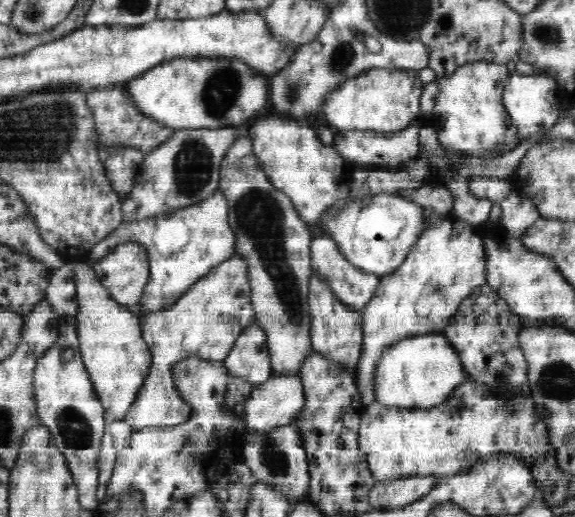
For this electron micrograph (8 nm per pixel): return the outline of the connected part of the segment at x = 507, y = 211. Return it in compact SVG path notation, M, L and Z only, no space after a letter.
M520 191L511 192L499 205L501 205L499 228L514 238L520 238L524 231L540 218L540 213L532 205L532 201Z

